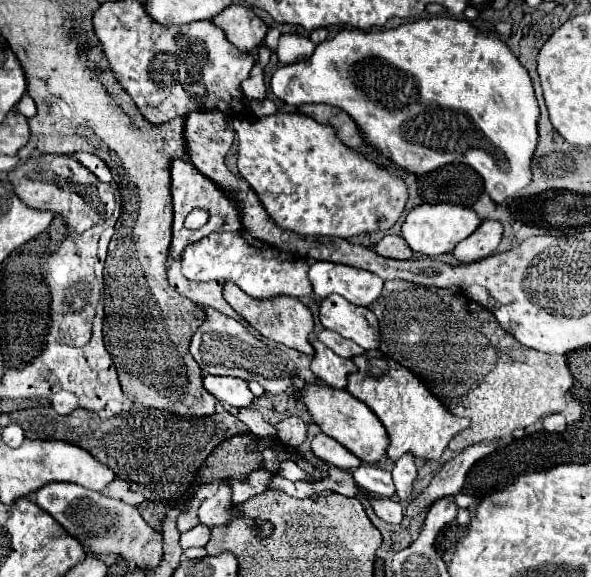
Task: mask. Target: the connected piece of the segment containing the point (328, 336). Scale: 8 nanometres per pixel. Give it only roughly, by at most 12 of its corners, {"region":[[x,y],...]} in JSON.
{"region":[[320,331],[320,339],[336,355],[354,357],[364,349],[340,333]]}

